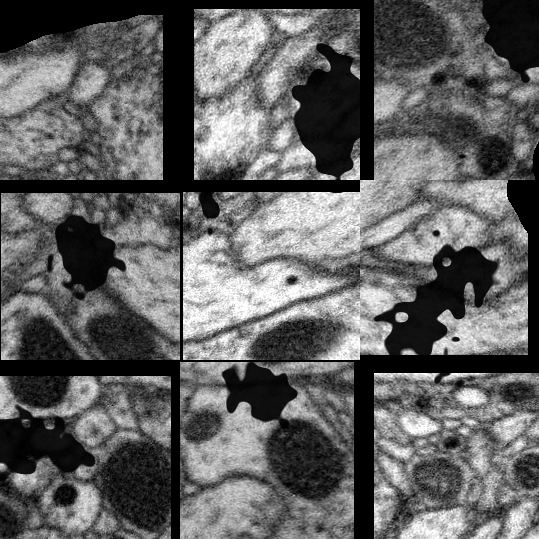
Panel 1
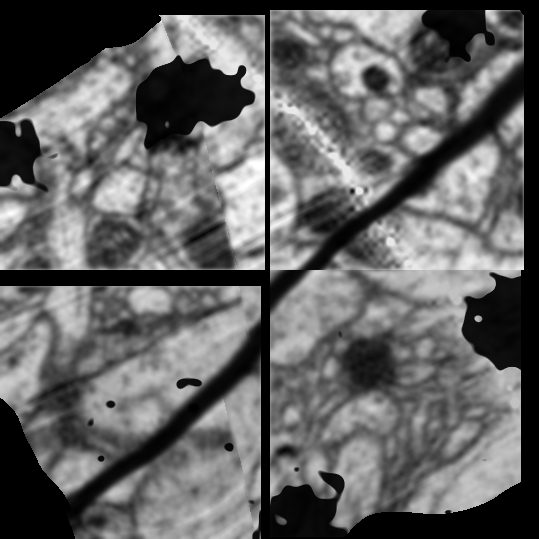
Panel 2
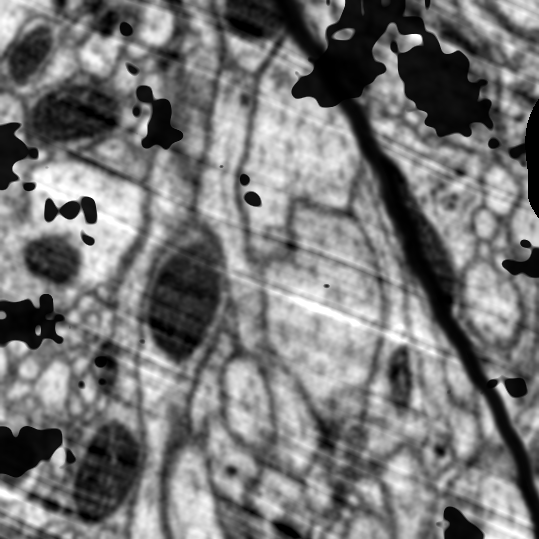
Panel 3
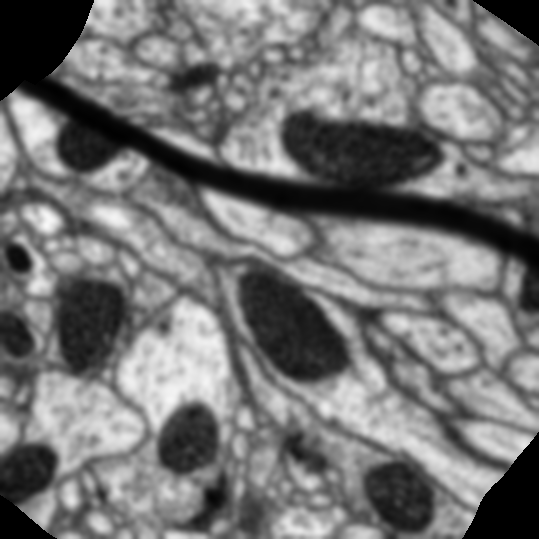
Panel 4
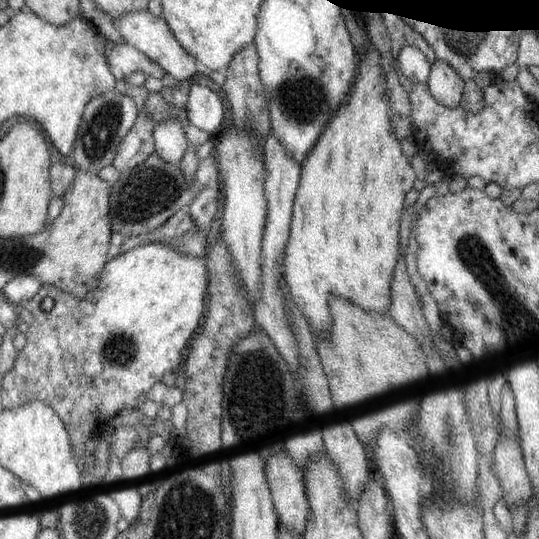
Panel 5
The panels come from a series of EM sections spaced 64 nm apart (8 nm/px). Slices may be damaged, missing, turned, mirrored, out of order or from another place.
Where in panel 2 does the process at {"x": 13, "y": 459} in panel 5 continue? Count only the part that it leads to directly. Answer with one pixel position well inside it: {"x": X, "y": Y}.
{"x": 121, "y": 188}

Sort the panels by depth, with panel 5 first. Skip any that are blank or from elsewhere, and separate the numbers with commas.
5, 3, 4, 1, 2

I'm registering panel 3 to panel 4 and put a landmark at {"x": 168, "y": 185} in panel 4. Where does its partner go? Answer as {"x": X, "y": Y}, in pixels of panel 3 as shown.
{"x": 247, "y": 108}

